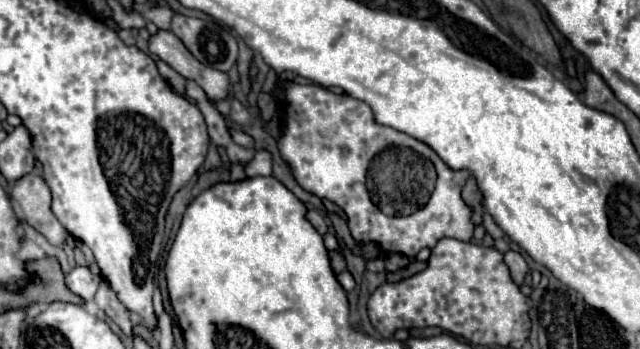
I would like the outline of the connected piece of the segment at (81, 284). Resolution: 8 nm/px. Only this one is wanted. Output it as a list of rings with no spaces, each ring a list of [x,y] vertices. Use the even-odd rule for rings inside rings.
[[[75,267],[67,277],[65,277],[65,283],[67,283],[67,287],[75,293],[75,295],[79,295],[83,301],[93,301],[93,297],[95,297],[95,291],[97,291],[97,287],[99,287],[99,283],[101,283],[101,277],[97,277],[97,275],[93,275],[87,267]]]

